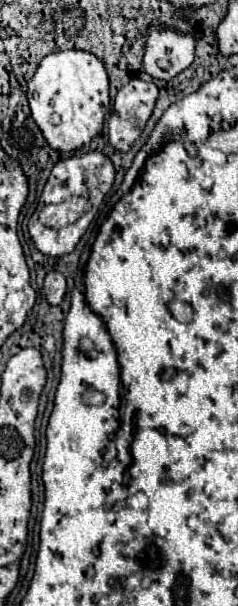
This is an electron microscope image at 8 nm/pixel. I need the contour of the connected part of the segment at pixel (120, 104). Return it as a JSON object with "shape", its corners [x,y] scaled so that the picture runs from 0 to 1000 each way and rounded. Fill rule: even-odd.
{"shape":[[[601,130],[542,134],[483,160],[458,196],[458,236],[492,249],[534,249],[601,219],[618,196],[643,186],[668,147]]]}

